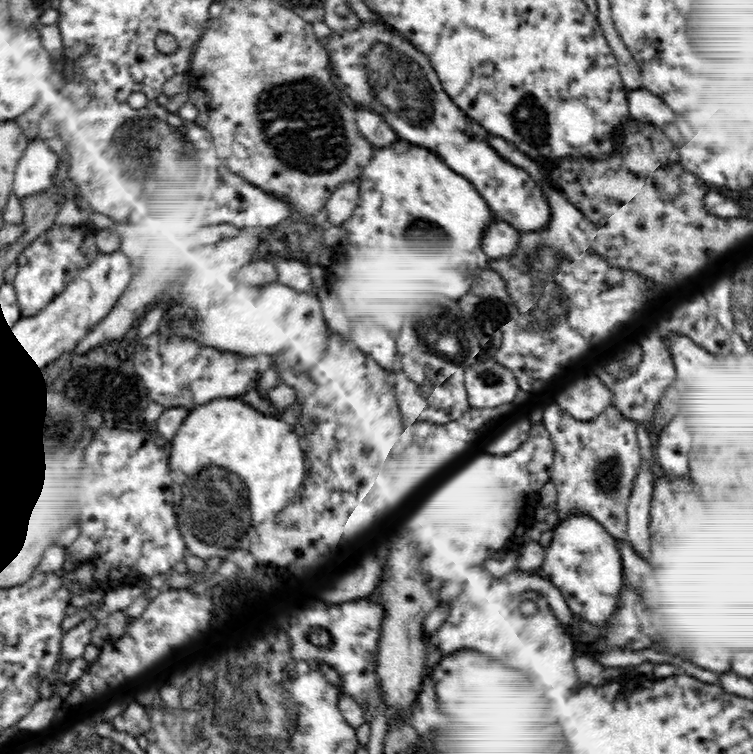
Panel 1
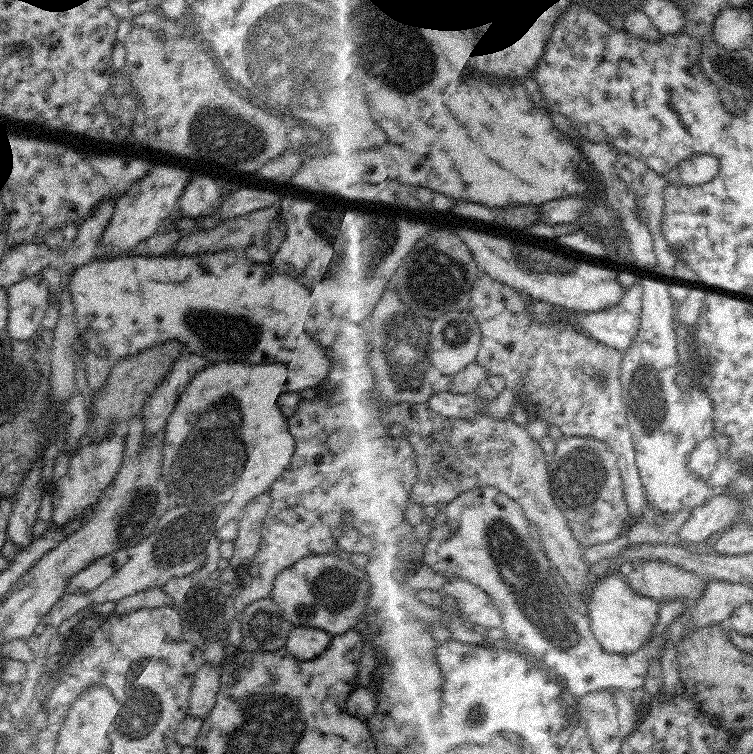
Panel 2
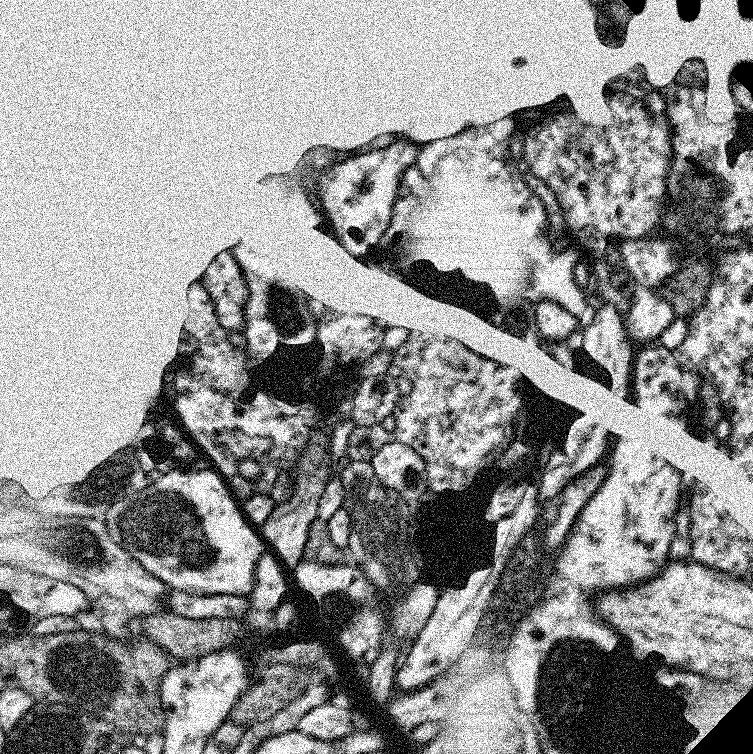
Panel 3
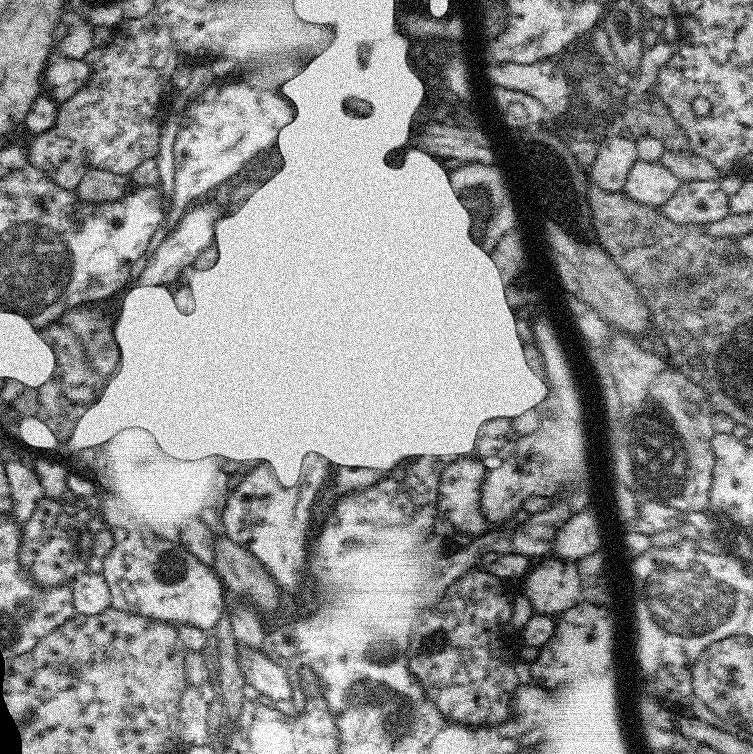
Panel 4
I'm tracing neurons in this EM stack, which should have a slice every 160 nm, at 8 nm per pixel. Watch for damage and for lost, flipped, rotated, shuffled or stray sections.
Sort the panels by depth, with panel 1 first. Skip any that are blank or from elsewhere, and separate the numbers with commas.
1, 2, 3, 4

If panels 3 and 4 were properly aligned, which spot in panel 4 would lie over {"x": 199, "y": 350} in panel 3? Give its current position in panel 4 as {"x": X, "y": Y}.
{"x": 448, "y": 513}

